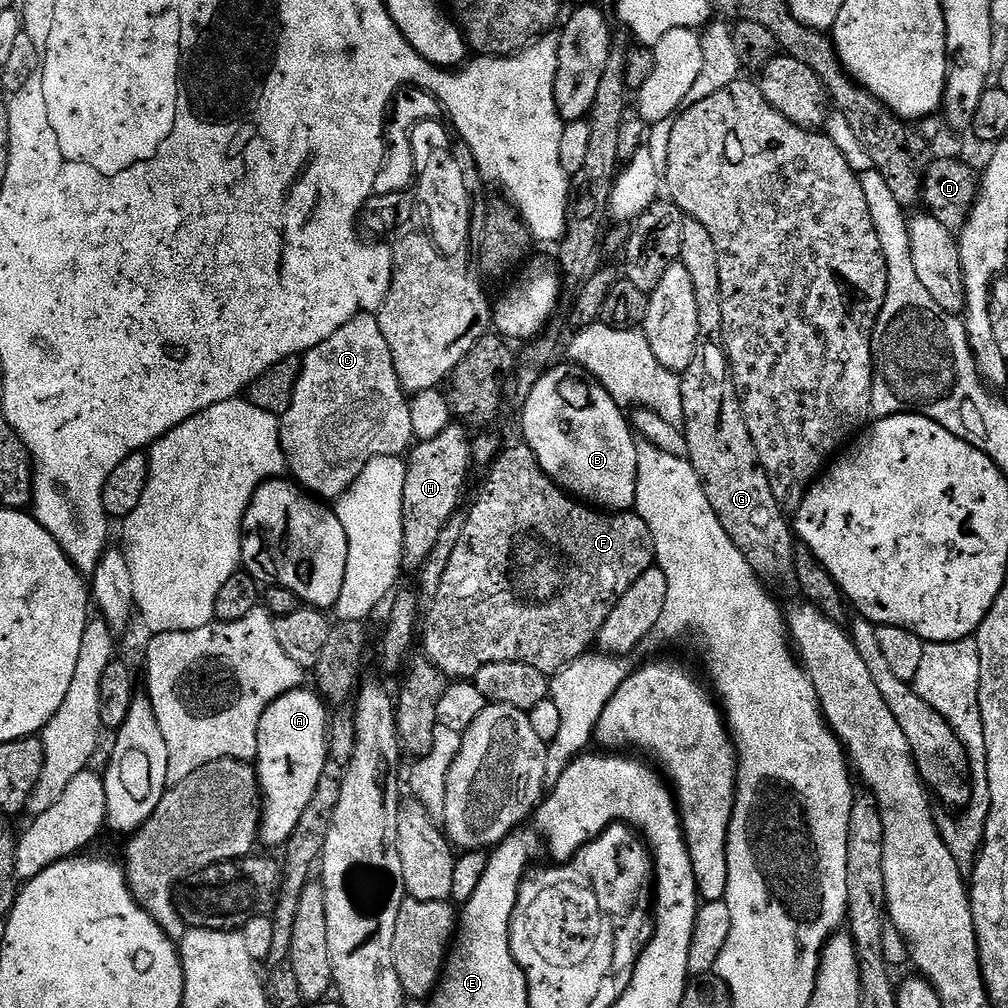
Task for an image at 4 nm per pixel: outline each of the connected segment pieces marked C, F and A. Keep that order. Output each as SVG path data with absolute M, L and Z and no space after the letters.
M360 313L350 322L346 322L346 326L342 326L342 330L338 330L333 336L326 338L326 342L322 342L310 349L309 352L303 353L300 374L296 378L296 385L292 391L292 401L288 409L280 416L280 445L284 451L286 468L291 479L301 488L317 498L323 498L328 502L335 501L360 477L364 467L374 458L379 456L403 457L413 447L413 444L414 437L410 426L410 400L400 385L400 379L394 370L394 358L390 354L390 346L386 346L386 338L382 335L382 326L373 313Z
M517 442L503 449L500 455L492 461L487 469L488 477L480 488L472 508L467 509L468 521L466 530L462 530L462 538L454 554L450 554L450 566L446 566L446 575L442 578L442 586L438 590L435 602L427 609L422 620L422 636L424 632L424 652L428 659L439 672L448 678L472 678L476 670L483 664L494 662L526 662L526 666L534 666L545 674L555 674L570 662L589 651L591 644L597 643L602 626L606 618L614 610L614 606L638 582L638 578L646 569L653 567L656 559L654 538L650 534L650 526L642 522L642 518L635 511L613 512L611 510L597 510L579 499L573 498L556 484L542 470L536 455L528 449L528 445Z
M301 686L286 693L268 707L262 714L262 722L258 726L258 750L254 767L256 777L260 779L260 794L262 811L260 813L259 843L287 844L290 834L298 826L298 818L302 818L302 810L314 798L314 790L318 790L318 778L322 778L322 766L328 761L328 737L330 735L330 708L315 691L307 692L307 687Z

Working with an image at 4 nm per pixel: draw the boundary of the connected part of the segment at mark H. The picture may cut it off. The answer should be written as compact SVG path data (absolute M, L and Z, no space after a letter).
M459 422L448 425L438 438L421 440L407 453L406 486L402 490L402 564L405 569L419 569L434 550L438 534L461 507L460 495L472 463L472 440L469 429Z

